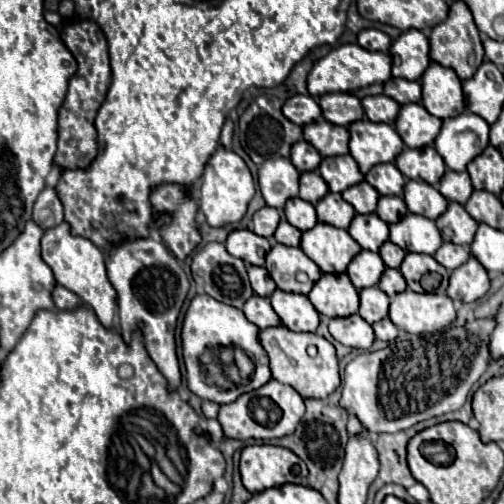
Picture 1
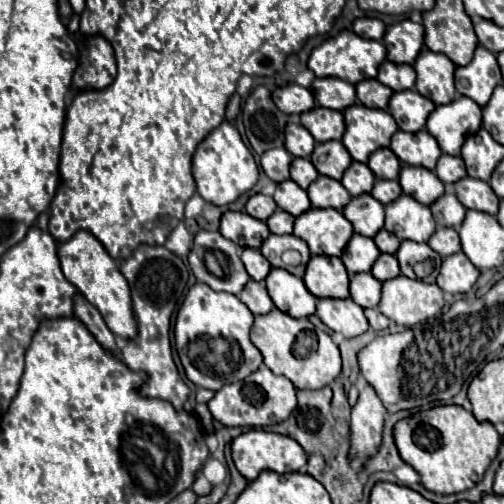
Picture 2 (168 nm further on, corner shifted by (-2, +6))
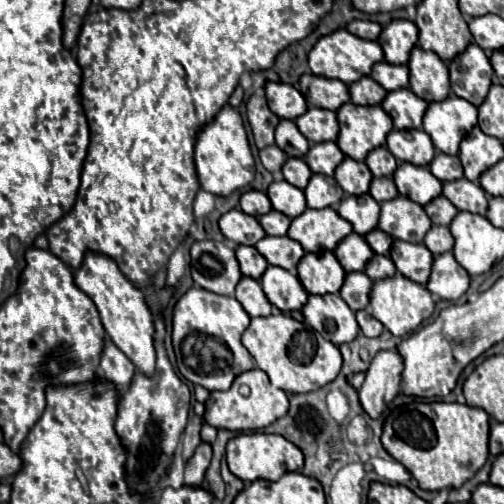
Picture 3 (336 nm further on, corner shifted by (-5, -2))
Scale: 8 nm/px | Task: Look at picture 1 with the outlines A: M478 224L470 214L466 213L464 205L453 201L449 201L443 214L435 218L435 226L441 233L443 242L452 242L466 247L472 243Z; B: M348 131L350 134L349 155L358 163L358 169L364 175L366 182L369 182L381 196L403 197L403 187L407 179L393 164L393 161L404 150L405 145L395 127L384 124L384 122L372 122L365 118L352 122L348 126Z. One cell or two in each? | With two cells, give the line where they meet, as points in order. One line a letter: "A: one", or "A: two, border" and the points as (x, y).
A: one
B: two, border (392, 162), (376, 163), (364, 175)

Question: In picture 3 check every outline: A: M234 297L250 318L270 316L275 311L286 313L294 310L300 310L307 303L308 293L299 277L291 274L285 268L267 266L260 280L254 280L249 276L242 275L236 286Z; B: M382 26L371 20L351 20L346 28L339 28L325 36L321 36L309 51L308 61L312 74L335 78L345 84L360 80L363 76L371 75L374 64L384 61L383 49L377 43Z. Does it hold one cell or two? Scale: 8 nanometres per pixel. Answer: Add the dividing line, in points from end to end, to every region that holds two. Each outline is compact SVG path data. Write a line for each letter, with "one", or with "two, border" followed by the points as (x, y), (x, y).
A: two, border (258, 280), (266, 299), (276, 310)
B: two, border (345, 28), (355, 35), (375, 41)

